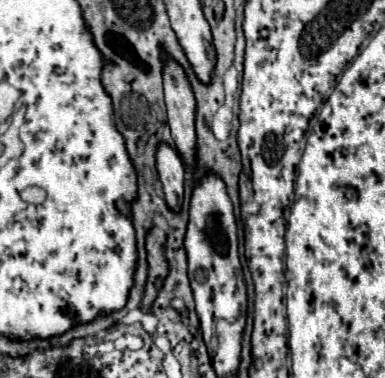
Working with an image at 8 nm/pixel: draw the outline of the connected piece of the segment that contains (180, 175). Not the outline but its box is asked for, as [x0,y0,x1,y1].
[156,144,184,210]

